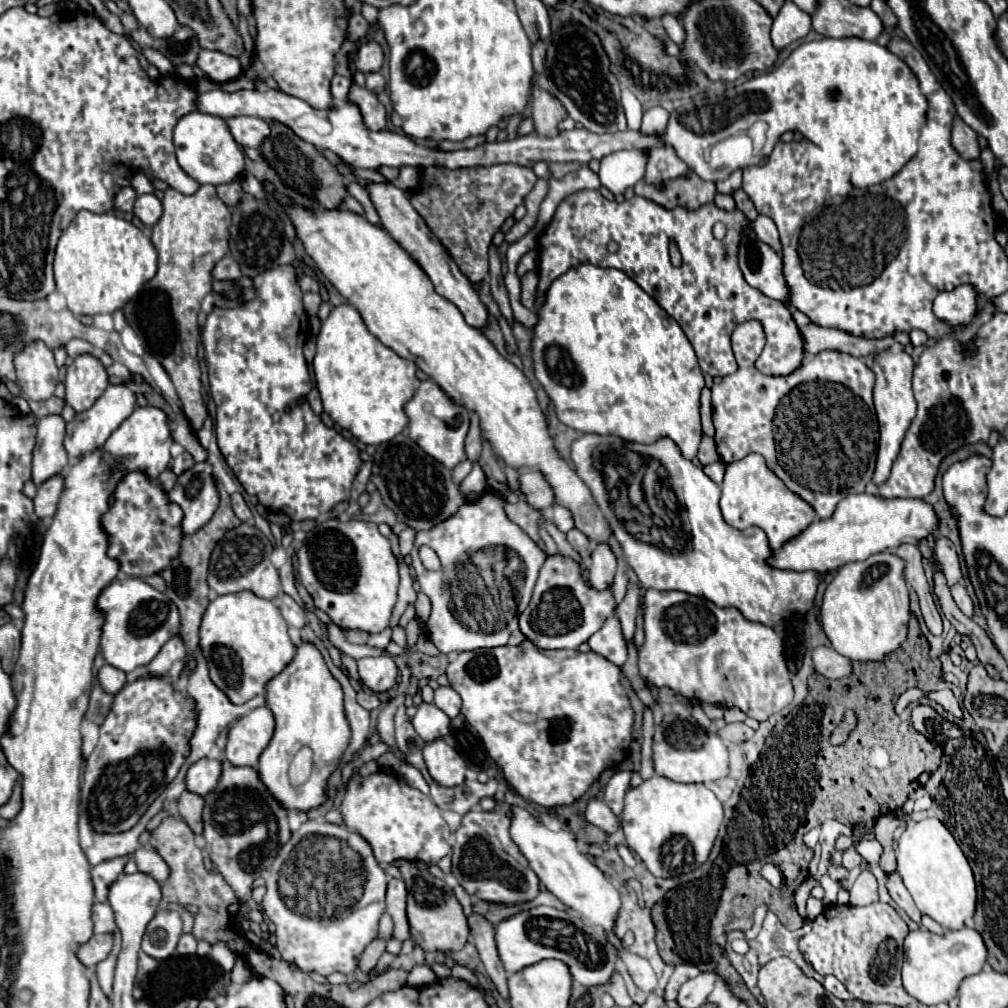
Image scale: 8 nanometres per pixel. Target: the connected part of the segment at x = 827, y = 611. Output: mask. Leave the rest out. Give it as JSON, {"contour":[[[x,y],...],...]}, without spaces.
{"contour":[[[883,551],[859,563],[847,563],[835,573],[823,595],[821,621],[837,653],[851,661],[881,661],[907,639],[911,613],[903,569],[905,561],[899,555]]]}

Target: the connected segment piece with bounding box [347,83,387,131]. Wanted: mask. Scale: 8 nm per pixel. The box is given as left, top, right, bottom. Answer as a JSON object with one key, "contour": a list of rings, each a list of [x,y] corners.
{"contour":[[[353,83],[347,99],[351,103],[357,103],[359,111],[363,115],[363,123],[365,123],[365,127],[369,127],[369,131],[381,131],[381,129],[385,129],[385,125],[387,125],[387,113],[385,113],[385,107],[379,103],[379,99],[377,99],[375,93],[371,93],[369,89],[359,87],[359,85]]]}

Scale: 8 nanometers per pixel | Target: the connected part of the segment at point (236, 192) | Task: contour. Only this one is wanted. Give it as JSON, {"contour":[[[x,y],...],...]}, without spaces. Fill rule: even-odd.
{"contour":[[[239,181],[225,183],[225,185],[217,185],[217,195],[219,195],[219,199],[221,199],[227,207],[235,207],[235,205],[245,197]]]}

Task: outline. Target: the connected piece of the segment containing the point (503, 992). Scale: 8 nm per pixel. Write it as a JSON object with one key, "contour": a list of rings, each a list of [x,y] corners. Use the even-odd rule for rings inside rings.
{"contour":[[[471,913],[469,927],[471,927],[471,933],[475,937],[475,945],[477,945],[477,951],[481,955],[481,961],[483,961],[483,965],[487,969],[487,975],[491,977],[497,993],[503,999],[507,999],[507,973],[505,973],[503,963],[501,963],[501,959],[497,955],[493,927],[477,913]]]}

